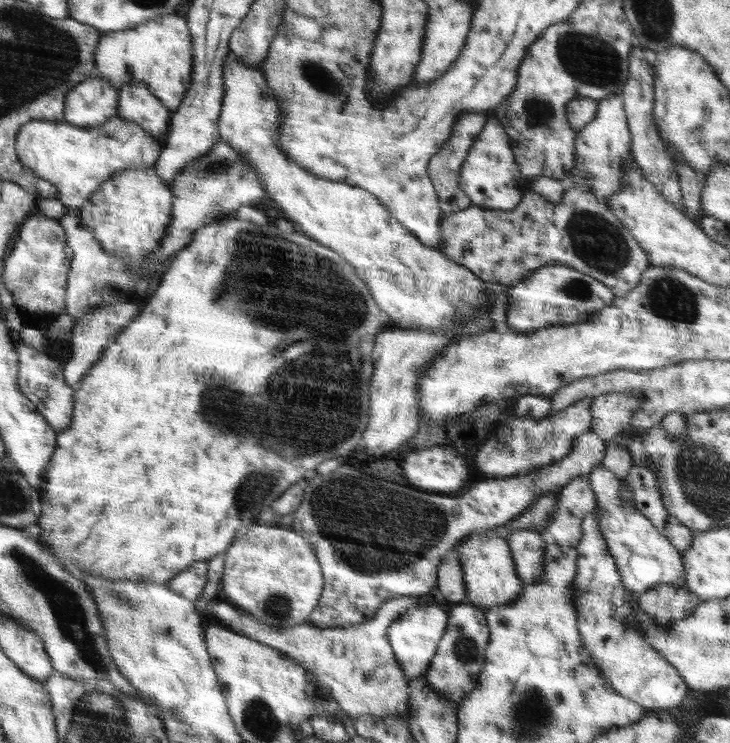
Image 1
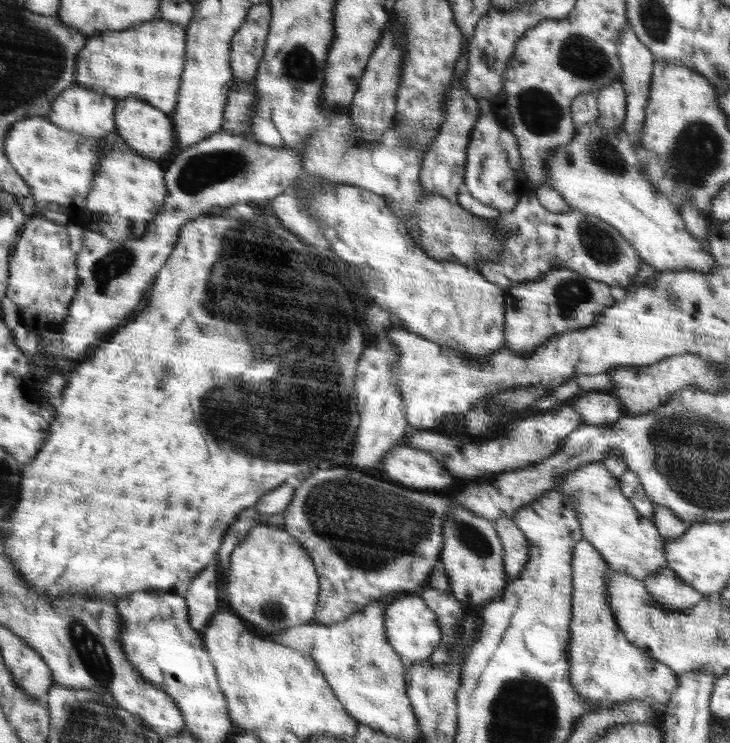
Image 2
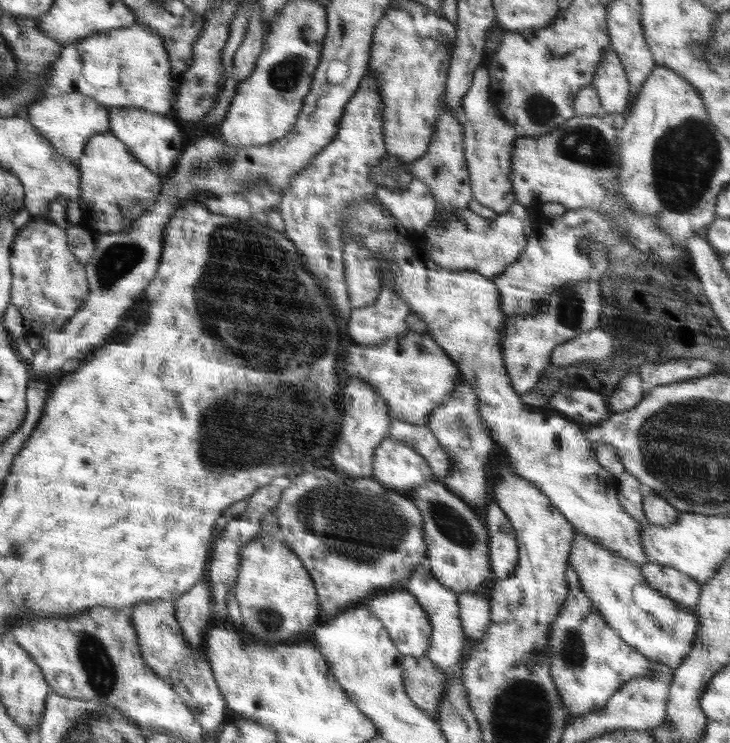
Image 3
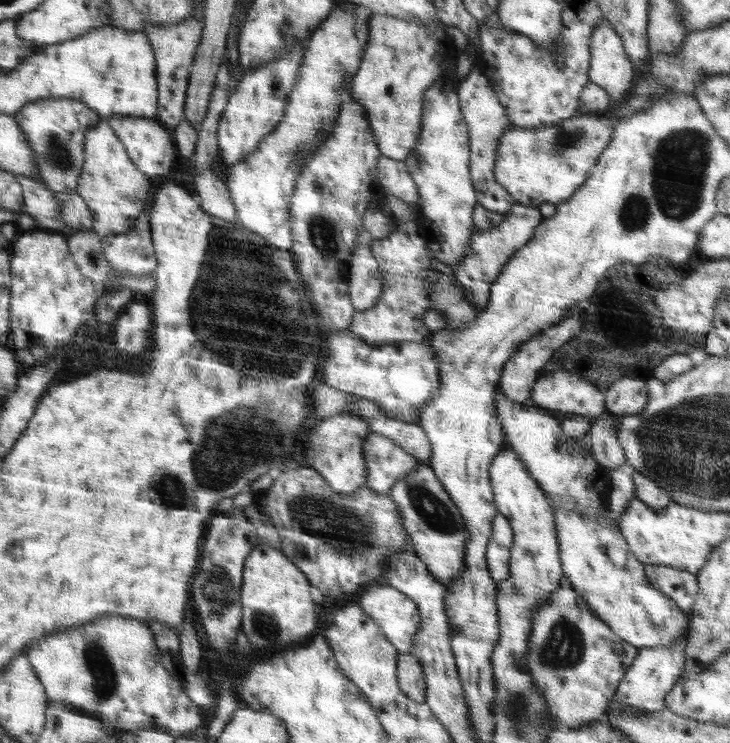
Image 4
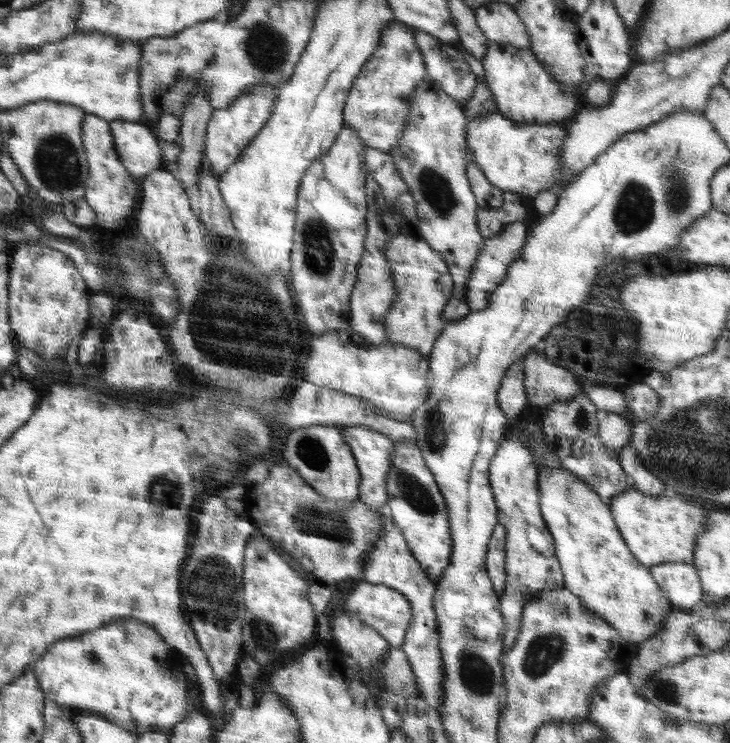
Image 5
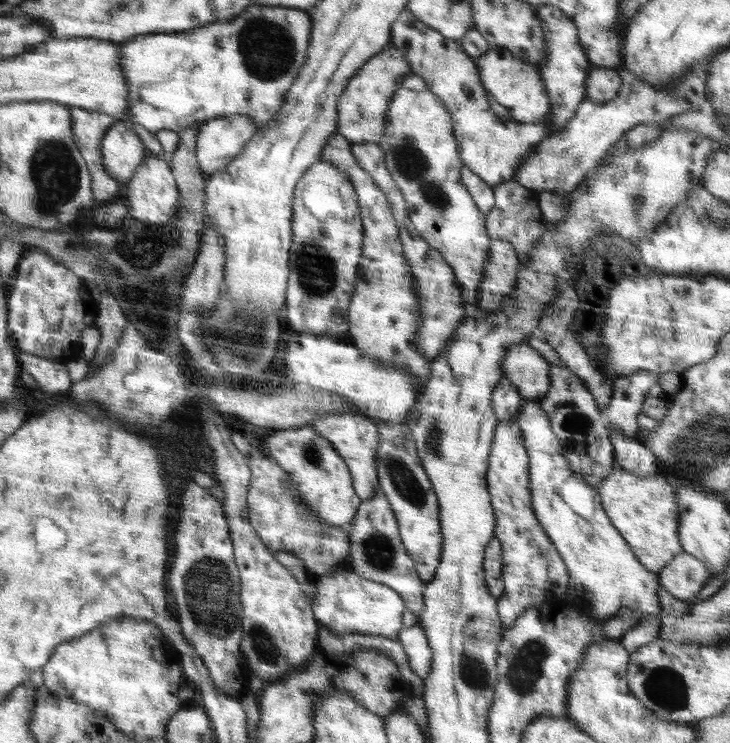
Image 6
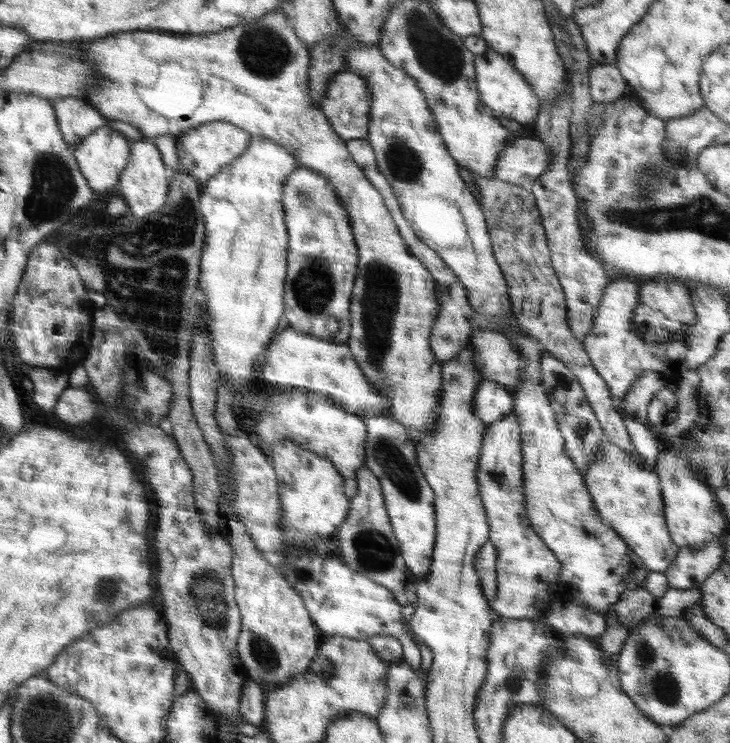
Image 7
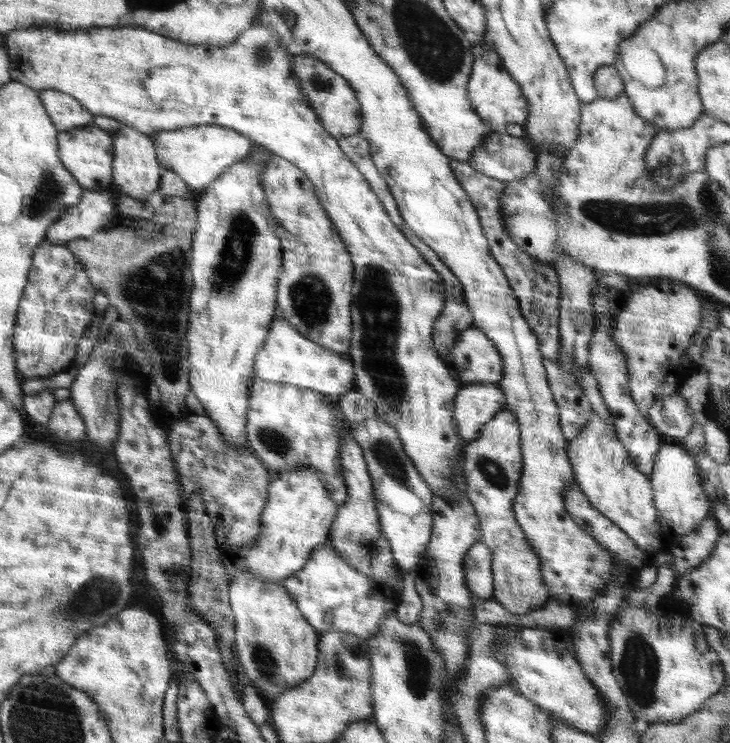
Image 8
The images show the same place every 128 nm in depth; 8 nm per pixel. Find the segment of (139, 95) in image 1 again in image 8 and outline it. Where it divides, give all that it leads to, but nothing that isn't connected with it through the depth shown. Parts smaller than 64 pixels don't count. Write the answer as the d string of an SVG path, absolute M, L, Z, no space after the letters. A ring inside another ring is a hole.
M95 124L86 125L79 129L59 131L58 157L64 169L78 181L80 187L94 191L114 189L112 179L112 160L114 160L114 140L112 133L97 127Z

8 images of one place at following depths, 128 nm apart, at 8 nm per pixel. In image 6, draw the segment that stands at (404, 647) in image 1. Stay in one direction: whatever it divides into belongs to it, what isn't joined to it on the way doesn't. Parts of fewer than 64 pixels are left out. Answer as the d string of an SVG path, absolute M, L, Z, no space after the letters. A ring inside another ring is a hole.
M349 568L316 575L308 571L308 582L314 584L315 593L311 600L313 615L320 626L344 636L361 633L397 640L403 630L402 620L406 605L404 599L389 586L362 578Z

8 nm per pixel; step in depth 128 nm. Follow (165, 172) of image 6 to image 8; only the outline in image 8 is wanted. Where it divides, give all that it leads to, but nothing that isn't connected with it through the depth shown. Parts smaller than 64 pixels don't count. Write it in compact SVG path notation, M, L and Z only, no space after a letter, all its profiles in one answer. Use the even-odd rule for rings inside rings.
M124 124L111 133L114 140L114 160L112 160L114 188L118 193L130 195L137 201L146 201L148 204L148 196L160 190L163 174L162 166L158 163L154 140L146 133Z

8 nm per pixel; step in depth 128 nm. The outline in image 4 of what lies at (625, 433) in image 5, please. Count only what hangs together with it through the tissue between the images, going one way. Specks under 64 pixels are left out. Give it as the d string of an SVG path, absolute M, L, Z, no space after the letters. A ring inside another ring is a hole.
M604 412L602 416L591 420L589 437L591 454L600 465L613 469L626 463L625 452L619 443L616 424L610 413Z

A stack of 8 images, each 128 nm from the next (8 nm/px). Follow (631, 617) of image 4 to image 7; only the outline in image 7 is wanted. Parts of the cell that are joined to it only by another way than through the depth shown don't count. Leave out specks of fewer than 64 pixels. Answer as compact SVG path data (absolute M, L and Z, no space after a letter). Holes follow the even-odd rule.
M501 323L498 333L507 336L517 346L523 358L521 383L511 392L512 413L521 432L523 452L523 491L525 511L531 527L540 540L560 561L560 580L572 592L578 603L584 602L602 615L615 605L622 594L642 589L649 573L639 556L611 527L606 526L595 509L583 475L565 453L565 442L551 402L543 385L540 370L543 347L525 331L517 331L508 323Z

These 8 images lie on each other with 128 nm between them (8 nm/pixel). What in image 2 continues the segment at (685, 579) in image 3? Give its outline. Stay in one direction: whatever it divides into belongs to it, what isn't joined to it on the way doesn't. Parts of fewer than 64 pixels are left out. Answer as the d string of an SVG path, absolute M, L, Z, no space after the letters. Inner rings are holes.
M662 567L644 580L646 590L654 600L669 611L682 611L696 606L706 596L684 582L672 569Z

